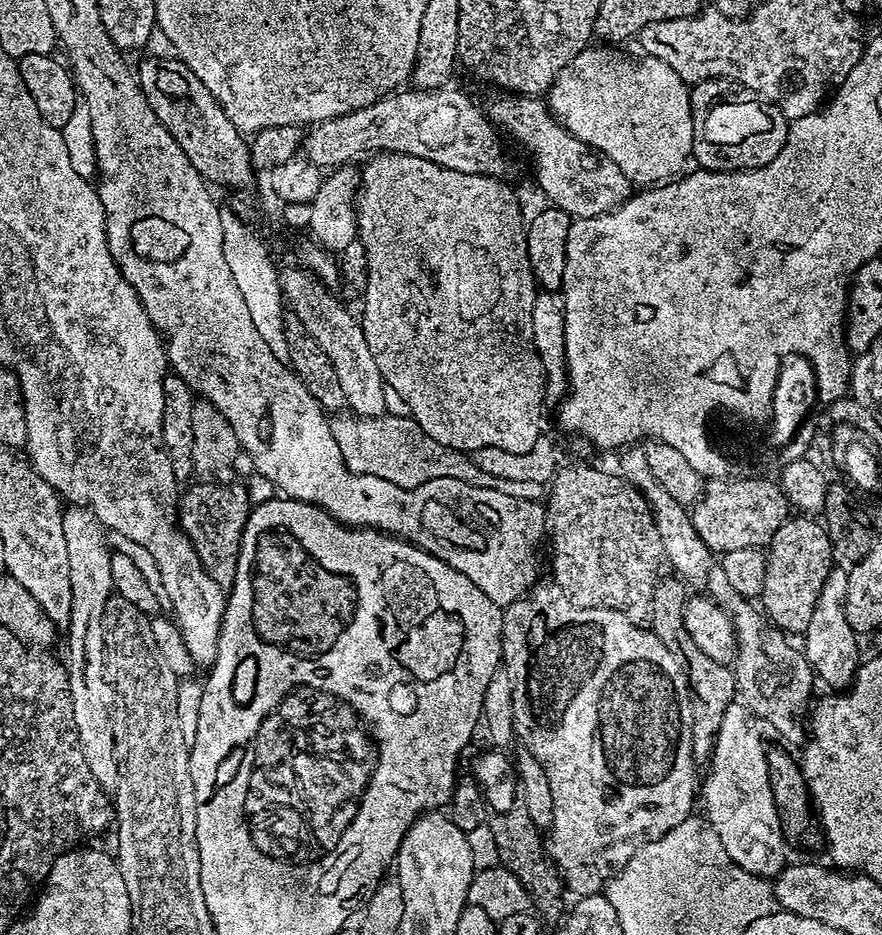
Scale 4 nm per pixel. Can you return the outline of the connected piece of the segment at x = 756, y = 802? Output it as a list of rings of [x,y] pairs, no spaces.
[[[740,702],[729,704],[720,716],[712,769],[702,780],[702,804],[704,800],[707,823],[720,836],[732,862],[755,876],[775,878],[786,867],[786,837],[770,786],[768,748],[759,726],[751,707]]]

